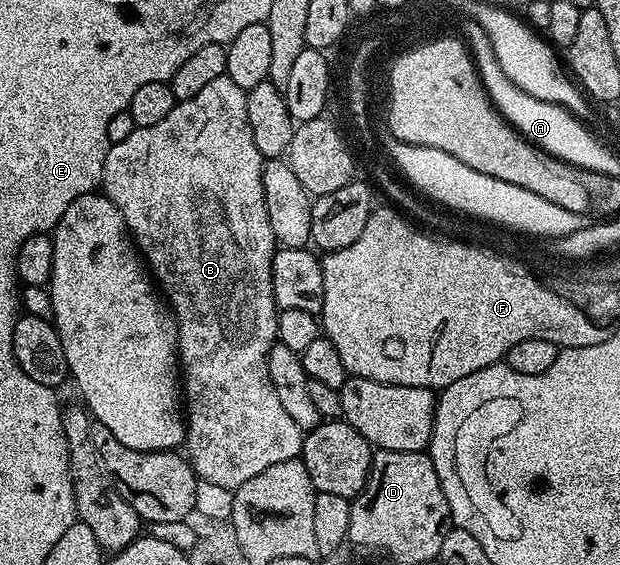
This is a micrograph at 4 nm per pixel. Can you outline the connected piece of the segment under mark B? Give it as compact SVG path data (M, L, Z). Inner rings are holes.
M215 78L210 80L210 84L206 84L206 88L202 88L195 96L190 96L190 100L185 102L177 101L175 108L170 111L163 120L158 120L158 124L150 124L149 126L138 126L134 132L130 132L130 136L126 136L126 140L111 143L108 155L104 161L104 181L102 183L102 193L108 197L118 208L118 212L122 212L122 220L126 220L128 225L128 233L132 235L136 249L140 251L143 261L146 263L147 269L150 271L153 279L158 283L159 289L168 293L166 297L167 305L173 314L176 315L176 327L178 328L178 338L180 345L178 347L178 370L182 375L182 394L186 399L186 454L192 463L193 470L196 471L197 479L210 481L212 484L221 485L222 488L235 491L237 486L246 484L246 480L250 480L250 476L258 476L258 472L266 472L266 468L270 468L270 464L282 464L282 460L290 460L291 458L300 458L300 449L304 446L305 431L301 430L298 424L294 424L294 420L286 413L286 408L282 408L282 404L278 401L277 394L274 393L274 384L270 384L270 372L268 371L268 353L272 346L277 345L276 337L276 315L278 307L274 300L274 284L272 283L272 256L278 249L278 243L274 232L270 228L270 216L266 216L266 196L262 188L262 172L264 171L265 158L258 152L258 144L254 144L254 136L250 132L250 120L246 116L246 100L247 93L238 88L238 84L234 84L234 80L229 78Z

